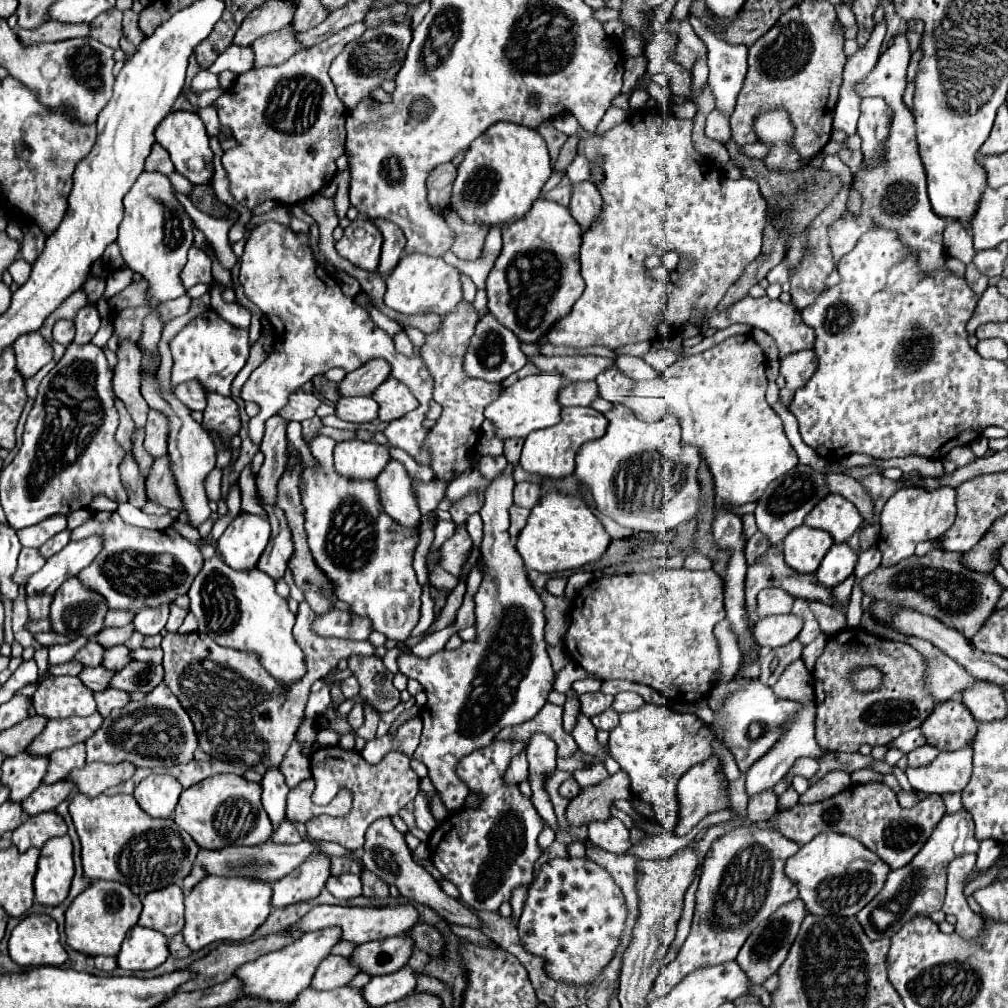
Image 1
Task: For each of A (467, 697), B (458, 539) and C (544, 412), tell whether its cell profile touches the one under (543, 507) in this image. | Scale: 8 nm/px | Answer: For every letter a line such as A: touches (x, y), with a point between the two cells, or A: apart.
A: touches (520, 555)
B: apart
C: apart

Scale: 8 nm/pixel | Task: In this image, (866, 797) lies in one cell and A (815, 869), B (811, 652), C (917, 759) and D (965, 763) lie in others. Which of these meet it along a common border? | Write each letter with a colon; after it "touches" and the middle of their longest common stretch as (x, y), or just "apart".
A: touches (852, 838)
B: apart
C: apart
D: touches (935, 793)

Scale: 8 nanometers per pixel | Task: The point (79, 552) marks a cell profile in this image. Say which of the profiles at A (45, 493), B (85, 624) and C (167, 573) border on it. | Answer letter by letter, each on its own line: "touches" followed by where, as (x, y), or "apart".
A: apart
B: touches (65, 581)
C: touches (97, 554)

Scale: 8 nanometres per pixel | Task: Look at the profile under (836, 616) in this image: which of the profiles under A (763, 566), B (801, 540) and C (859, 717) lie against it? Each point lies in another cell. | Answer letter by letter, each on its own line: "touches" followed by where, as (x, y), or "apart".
A: touches (819, 601)
B: apart
C: touches (838, 632)

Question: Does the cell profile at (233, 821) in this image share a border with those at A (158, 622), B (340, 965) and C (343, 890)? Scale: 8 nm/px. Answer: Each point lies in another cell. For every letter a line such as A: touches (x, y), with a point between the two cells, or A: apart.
A: apart
B: apart
C: apart

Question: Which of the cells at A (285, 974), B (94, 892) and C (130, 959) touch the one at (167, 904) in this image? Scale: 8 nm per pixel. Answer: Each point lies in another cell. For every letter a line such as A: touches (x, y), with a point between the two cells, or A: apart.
A: apart
B: touches (140, 911)
C: touches (154, 929)

